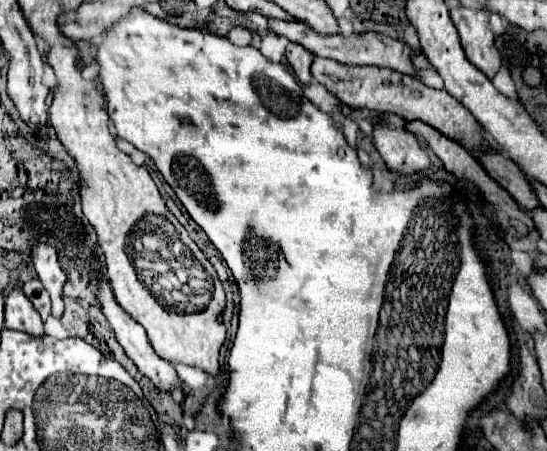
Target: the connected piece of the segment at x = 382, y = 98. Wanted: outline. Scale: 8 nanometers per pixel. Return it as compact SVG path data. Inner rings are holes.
M316 57L312 61L312 77L322 83L340 103L354 107L354 109L370 109L376 113L396 113L404 117L406 121L424 121L426 125L438 129L446 137L454 137L460 141L468 151L474 149L488 149L488 143L482 135L482 129L478 127L476 119L472 113L458 105L452 95L446 91L436 91L426 87L422 81L418 81L412 75L398 73L394 69L382 69L382 67L352 67L352 65L342 65L332 59Z

